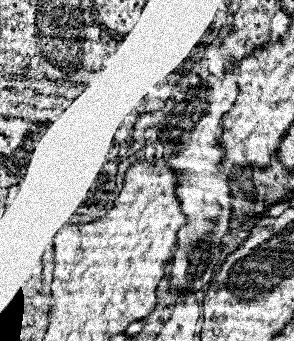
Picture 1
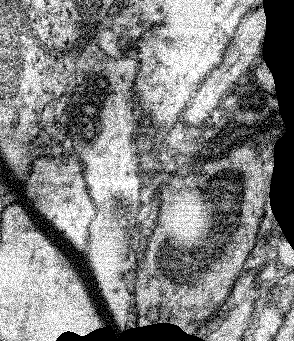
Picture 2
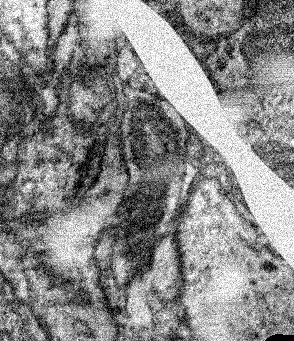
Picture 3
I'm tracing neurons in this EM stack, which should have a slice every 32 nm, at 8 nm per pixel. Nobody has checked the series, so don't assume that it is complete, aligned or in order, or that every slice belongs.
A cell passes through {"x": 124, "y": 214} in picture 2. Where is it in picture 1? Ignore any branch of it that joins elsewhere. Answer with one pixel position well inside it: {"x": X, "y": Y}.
{"x": 190, "y": 132}

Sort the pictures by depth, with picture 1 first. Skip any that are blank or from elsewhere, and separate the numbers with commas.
1, 2, 3

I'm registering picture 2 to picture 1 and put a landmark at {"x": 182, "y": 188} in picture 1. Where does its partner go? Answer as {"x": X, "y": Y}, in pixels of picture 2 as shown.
{"x": 95, "y": 174}

